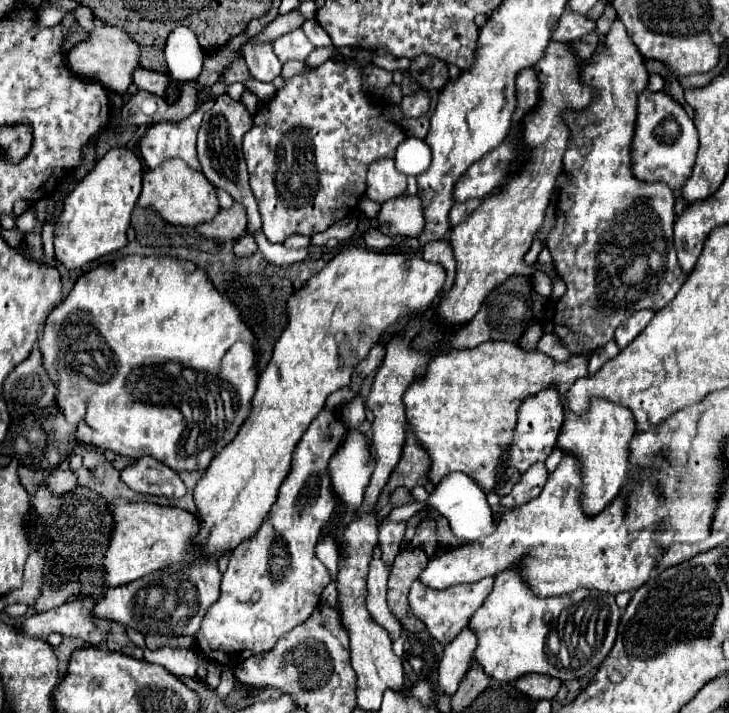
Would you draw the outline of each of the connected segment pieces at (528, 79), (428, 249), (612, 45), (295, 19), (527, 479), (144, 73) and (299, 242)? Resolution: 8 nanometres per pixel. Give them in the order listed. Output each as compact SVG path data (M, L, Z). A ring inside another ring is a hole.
M526 68L516 78L516 112L512 116L512 122L522 122L522 118L538 104L538 76L534 68Z
M436 240L422 248L422 258L428 262L436 262L446 270L446 280L454 280L454 256L450 252L448 240Z
M616 18L608 30L608 34L598 42L592 58L580 66L580 80L594 92L592 102L588 104L588 108L584 108L582 112L564 112L562 118L566 120L568 128L570 128L570 144L568 150L564 154L564 174L568 176L568 182L560 188L560 196L558 196L558 212L556 212L556 224L550 230L550 234L546 236L546 248L552 254L554 260L554 268L560 274L560 278L566 284L566 294L558 300L556 304L556 316L554 316L554 330L552 334L558 336L558 340L568 348L570 354L588 354L596 348L600 348L602 344L610 342L614 338L614 330L618 328L618 324L622 324L624 320L628 320L634 312L650 308L650 310L660 310L664 308L670 300L674 300L676 292L680 290L680 286L686 282L688 274L680 268L676 252L674 252L674 244L672 244L672 226L674 226L674 192L670 192L670 188L666 188L666 184L642 184L640 180L634 180L632 176L632 164L630 164L630 148L632 148L632 136L634 136L634 122L636 122L636 100L638 100L638 90L644 90L648 84L648 70L644 66L644 58L638 52L636 44L628 38L624 24Z
M292 10L292 12L284 14L284 16L278 16L278 18L268 26L268 28L264 28L264 30L262 30L260 34L256 34L254 38L256 38L256 40L260 40L260 42L276 40L276 38L284 36L286 32L292 32L292 30L300 28L300 26L302 26L302 22L304 22L302 14L300 14L298 10Z
M542 462L530 466L522 474L520 482L512 488L512 492L506 494L506 496L502 496L500 504L504 508L518 508L520 504L526 504L526 502L534 500L542 492L546 480L548 480L548 472L546 472L546 466Z
M140 68L136 74L134 74L134 84L140 88L140 90L146 90L154 96L166 96L166 90L170 86L170 76L164 76L160 72L150 72L150 70L144 70Z
M294 234L294 236L290 236L290 238L286 238L286 242L284 242L284 246L286 248L308 248L310 246L310 236L302 236L302 234Z

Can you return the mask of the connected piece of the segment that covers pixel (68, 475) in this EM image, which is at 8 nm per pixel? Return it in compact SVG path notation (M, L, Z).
M54 470L40 482L40 486L46 486L52 492L52 496L60 498L72 494L78 488L78 478L72 470Z

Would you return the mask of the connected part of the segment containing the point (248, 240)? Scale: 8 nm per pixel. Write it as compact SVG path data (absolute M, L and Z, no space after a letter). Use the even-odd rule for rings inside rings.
M244 234L238 240L234 240L232 250L234 250L236 256L252 256L258 250L258 246L256 246L256 242L254 242L254 238L250 234Z

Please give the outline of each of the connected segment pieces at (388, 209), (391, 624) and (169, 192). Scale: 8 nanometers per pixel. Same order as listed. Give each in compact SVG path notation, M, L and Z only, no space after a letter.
M402 194L394 200L388 200L382 204L382 210L378 214L380 222L380 232L386 236L416 236L424 228L424 218L422 218L422 206L420 206L418 196L408 196Z
M372 558L370 572L368 572L368 598L366 598L366 606L368 606L368 612L372 614L374 622L380 624L382 628L386 628L392 640L398 640L402 630L400 630L398 620L394 620L394 616L388 610L388 604L386 604L388 574L390 574L390 566L384 564L380 558Z
M164 160L158 168L144 172L144 188L140 194L138 204L142 208L150 208L162 216L168 224L174 226L196 226L206 220L212 220L218 212L218 200L216 200L216 188L206 180L206 176L188 164L182 164L182 160Z

